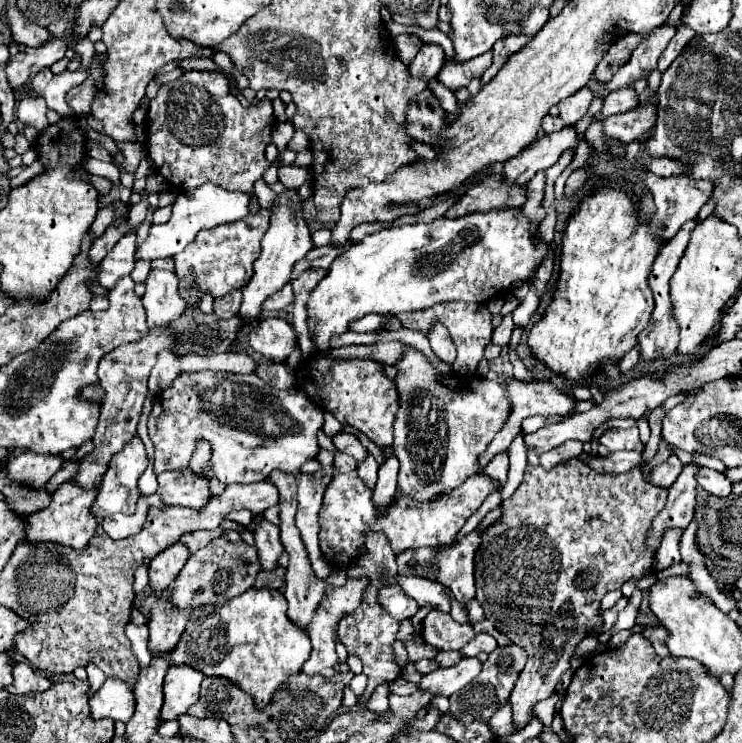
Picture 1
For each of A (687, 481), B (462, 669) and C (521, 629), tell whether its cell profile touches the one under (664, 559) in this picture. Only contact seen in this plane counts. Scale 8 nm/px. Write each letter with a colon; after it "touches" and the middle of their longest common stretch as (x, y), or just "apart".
A: touches (665, 533)
B: apart
C: touches (653, 561)

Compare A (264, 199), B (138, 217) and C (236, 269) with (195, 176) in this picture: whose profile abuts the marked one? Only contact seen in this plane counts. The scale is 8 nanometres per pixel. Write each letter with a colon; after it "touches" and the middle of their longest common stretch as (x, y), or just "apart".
A: touches (255, 193)
B: apart
C: touches (255, 213)

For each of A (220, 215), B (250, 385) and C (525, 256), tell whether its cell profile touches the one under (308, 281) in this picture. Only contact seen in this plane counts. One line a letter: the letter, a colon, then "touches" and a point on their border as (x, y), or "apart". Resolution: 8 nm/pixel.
A: apart
B: apart
C: touches (315, 286)

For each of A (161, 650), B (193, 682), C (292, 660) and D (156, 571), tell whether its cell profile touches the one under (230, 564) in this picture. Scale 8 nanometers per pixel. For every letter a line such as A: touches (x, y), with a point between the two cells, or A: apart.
A: touches (181, 610)
B: apart
C: touches (225, 603)
D: touches (179, 571)

